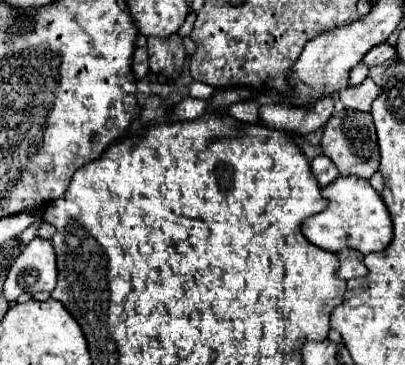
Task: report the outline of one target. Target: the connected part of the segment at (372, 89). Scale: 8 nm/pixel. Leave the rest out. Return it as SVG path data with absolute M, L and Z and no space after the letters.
M367 78L357 88L341 90L339 98L341 98L345 108L353 108L353 110L361 110L361 112L371 112L371 102L377 98L377 94L379 94L379 86L371 78Z

